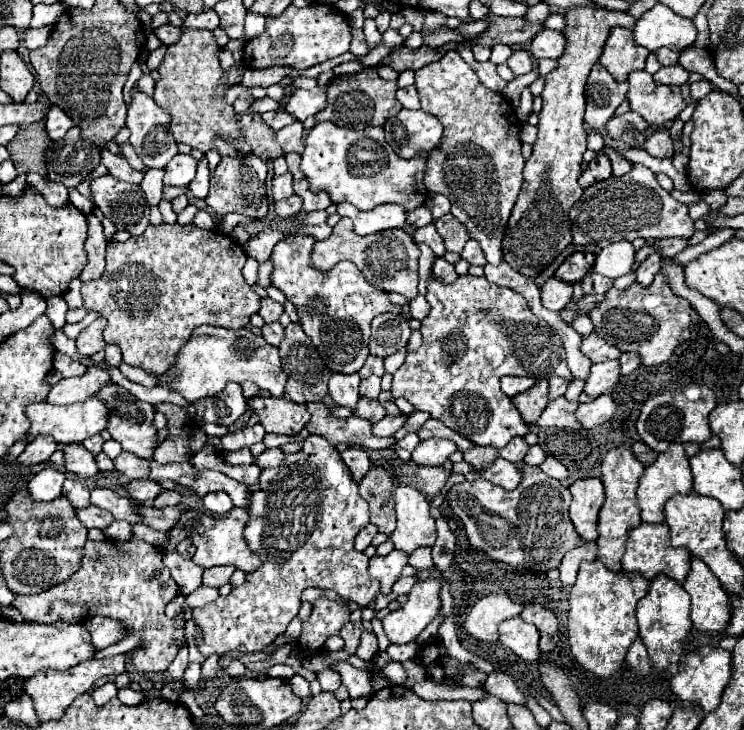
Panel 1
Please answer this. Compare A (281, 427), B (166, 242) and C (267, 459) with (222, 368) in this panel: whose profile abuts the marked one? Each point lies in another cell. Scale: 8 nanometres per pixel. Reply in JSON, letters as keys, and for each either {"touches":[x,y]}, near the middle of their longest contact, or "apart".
{"A":{"touches":[276,396]},"B":{"touches":[191,335]},"C":"apart"}

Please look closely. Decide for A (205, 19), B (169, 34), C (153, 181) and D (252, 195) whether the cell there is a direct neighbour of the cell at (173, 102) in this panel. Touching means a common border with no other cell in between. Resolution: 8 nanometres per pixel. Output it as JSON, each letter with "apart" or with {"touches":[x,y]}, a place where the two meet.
{"A":{"touches":[198,28]},"B":{"touches":[178,40]},"C":"apart","D":{"touches":[237,157]}}

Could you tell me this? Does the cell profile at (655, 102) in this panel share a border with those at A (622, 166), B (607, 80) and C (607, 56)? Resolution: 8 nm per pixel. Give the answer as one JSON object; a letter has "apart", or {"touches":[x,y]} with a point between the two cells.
{"A":"apart","B":{"touches":[627,89]},"C":{"touches":[634,70]}}

